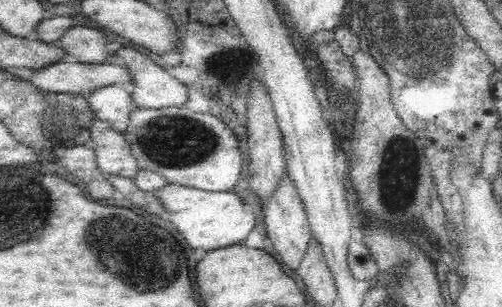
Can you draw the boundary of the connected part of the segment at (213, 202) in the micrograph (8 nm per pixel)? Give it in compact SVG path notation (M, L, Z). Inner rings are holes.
M168 182L167 186L152 193L171 213L169 221L175 224L175 228L184 238L187 238L187 244L191 248L215 250L243 243L255 226L255 216L250 203L241 200L233 192L206 191Z

